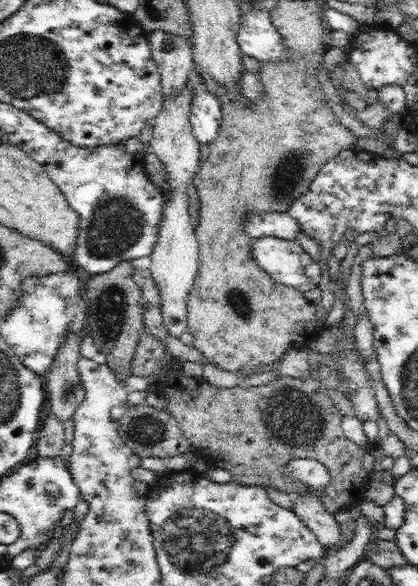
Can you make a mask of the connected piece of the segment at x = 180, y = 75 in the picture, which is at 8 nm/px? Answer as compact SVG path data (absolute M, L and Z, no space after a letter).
M152 30L148 37L153 60L161 74L163 96L180 94L194 68L191 46L184 37L163 30Z

